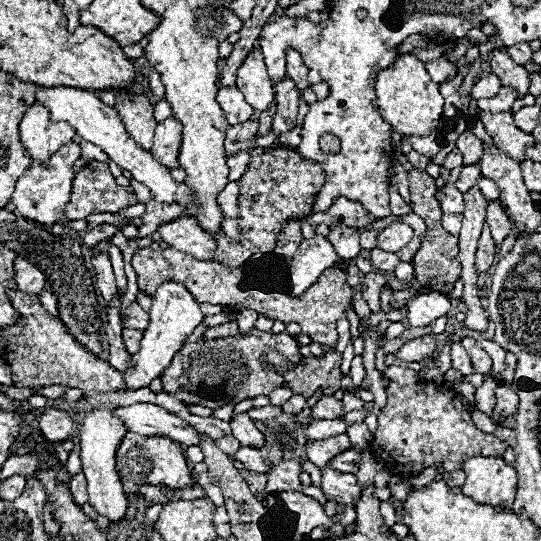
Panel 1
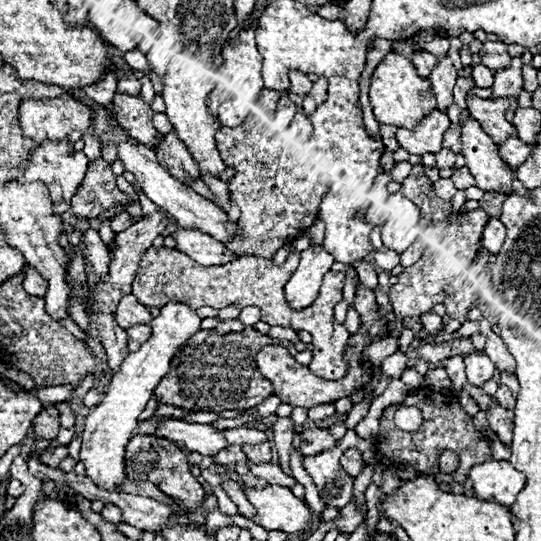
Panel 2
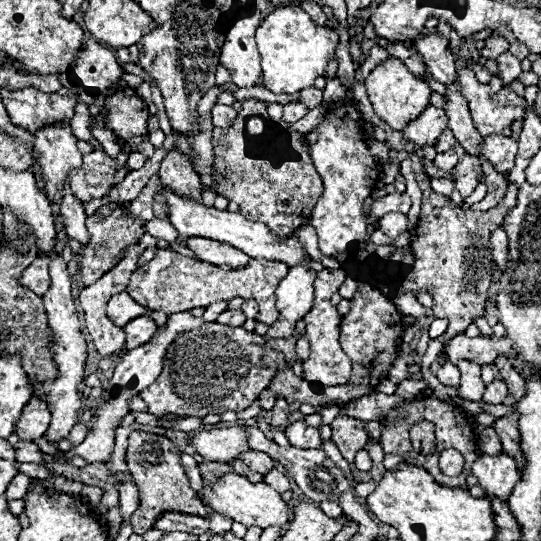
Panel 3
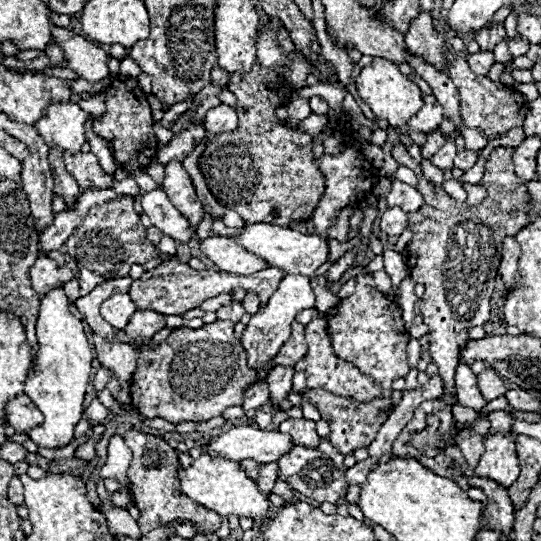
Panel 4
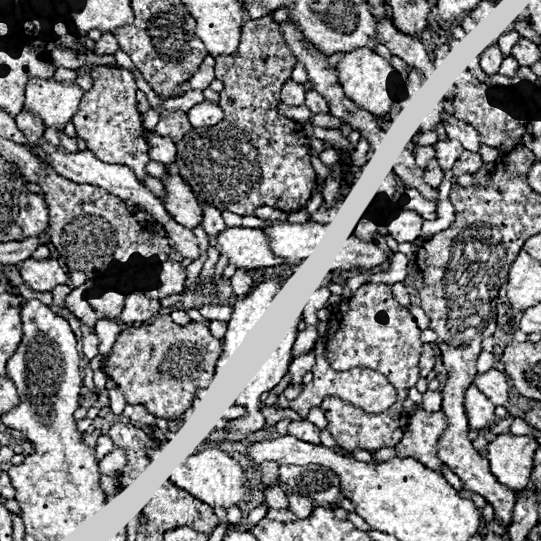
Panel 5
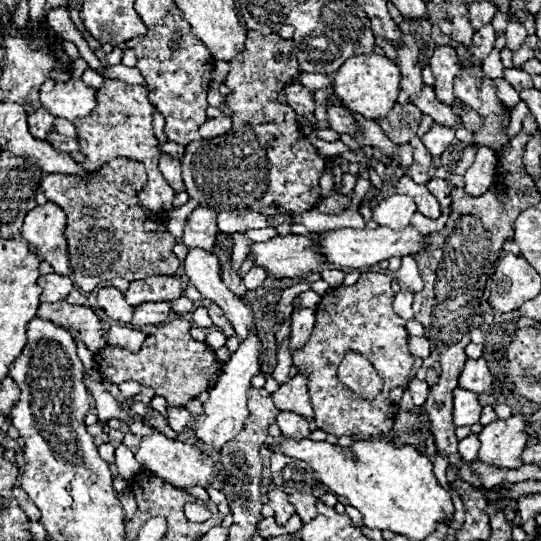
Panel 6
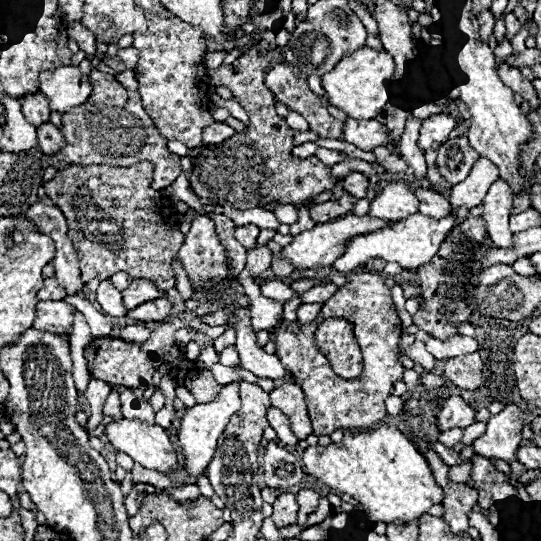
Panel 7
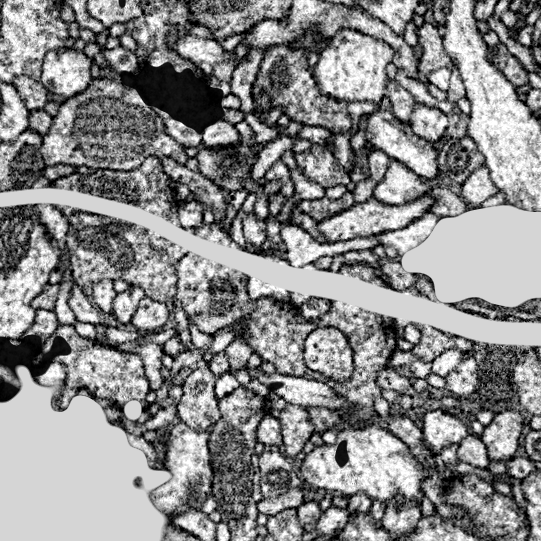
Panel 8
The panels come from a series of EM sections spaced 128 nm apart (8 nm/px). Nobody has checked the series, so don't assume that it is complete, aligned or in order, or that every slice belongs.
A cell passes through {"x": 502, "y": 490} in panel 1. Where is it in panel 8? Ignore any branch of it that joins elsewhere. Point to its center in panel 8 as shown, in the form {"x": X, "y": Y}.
{"x": 501, "y": 437}

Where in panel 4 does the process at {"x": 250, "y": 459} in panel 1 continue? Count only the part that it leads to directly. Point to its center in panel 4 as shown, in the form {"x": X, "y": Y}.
{"x": 282, "y": 488}

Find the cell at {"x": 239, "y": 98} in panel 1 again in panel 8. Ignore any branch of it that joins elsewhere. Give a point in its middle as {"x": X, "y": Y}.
{"x": 220, "y": 133}

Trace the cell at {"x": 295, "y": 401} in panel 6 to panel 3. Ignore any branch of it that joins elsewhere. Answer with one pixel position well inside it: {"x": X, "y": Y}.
{"x": 327, "y": 365}

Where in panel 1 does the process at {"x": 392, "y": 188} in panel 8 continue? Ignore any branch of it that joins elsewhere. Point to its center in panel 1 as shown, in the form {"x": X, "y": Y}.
{"x": 395, "y": 238}

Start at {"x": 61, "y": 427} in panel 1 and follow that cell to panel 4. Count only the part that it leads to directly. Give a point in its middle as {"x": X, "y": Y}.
{"x": 23, "y": 414}

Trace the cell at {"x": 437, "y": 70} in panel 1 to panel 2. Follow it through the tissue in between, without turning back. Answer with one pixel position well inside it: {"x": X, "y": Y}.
{"x": 425, "y": 63}

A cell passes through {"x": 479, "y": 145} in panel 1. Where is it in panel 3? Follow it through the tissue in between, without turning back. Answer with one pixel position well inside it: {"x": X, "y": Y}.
{"x": 447, "y": 141}

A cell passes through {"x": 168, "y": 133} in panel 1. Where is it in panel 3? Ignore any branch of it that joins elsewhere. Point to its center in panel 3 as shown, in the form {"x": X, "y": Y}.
{"x": 177, "y": 173}

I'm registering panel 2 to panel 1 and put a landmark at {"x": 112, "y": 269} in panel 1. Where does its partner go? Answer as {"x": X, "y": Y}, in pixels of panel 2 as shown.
{"x": 115, "y": 271}

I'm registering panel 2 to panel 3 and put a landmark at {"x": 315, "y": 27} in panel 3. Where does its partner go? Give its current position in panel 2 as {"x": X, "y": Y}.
{"x": 312, "y": 25}

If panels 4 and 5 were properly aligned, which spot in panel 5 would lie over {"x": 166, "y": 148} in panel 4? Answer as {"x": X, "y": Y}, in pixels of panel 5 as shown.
{"x": 155, "y": 139}

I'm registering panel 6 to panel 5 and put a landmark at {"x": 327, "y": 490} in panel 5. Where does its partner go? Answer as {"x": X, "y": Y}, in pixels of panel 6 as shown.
{"x": 320, "y": 484}

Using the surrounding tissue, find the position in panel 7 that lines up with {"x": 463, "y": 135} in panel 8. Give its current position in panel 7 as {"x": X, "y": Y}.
{"x": 462, "y": 138}

